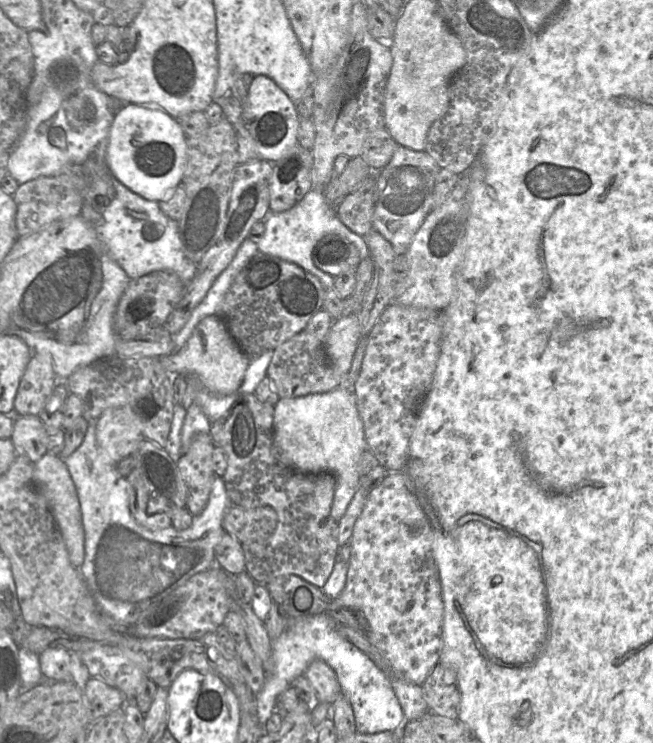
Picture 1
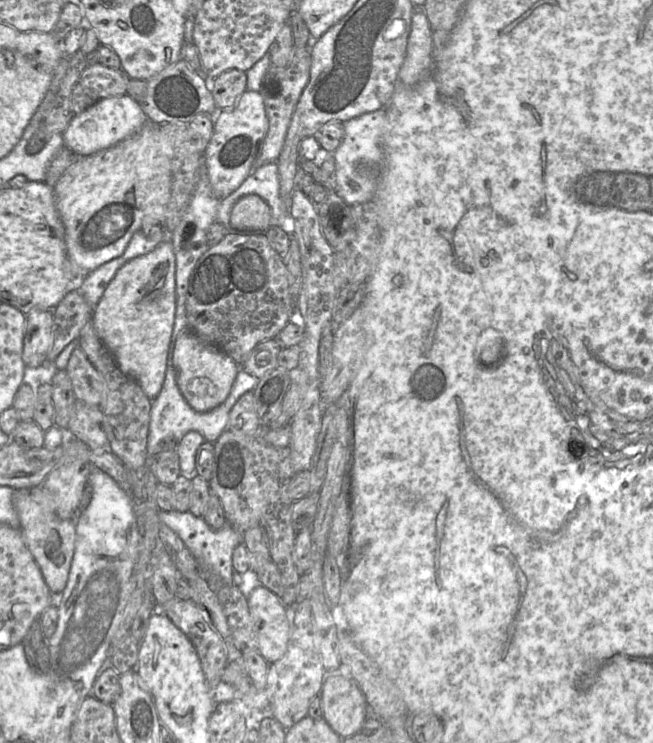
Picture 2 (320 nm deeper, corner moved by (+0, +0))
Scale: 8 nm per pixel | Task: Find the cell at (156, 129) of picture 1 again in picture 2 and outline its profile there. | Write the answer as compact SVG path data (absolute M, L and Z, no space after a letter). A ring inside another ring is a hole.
M128 94L99 100L80 114L74 115L62 133L65 147L78 156L86 156L105 150L137 133L149 123L140 104Z

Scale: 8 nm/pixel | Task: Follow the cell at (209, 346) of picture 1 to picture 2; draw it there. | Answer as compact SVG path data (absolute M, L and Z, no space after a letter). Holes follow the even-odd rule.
M189 328L177 337L173 365L181 394L190 407L199 413L208 412L226 400L240 370L240 365L230 356L201 340Z

